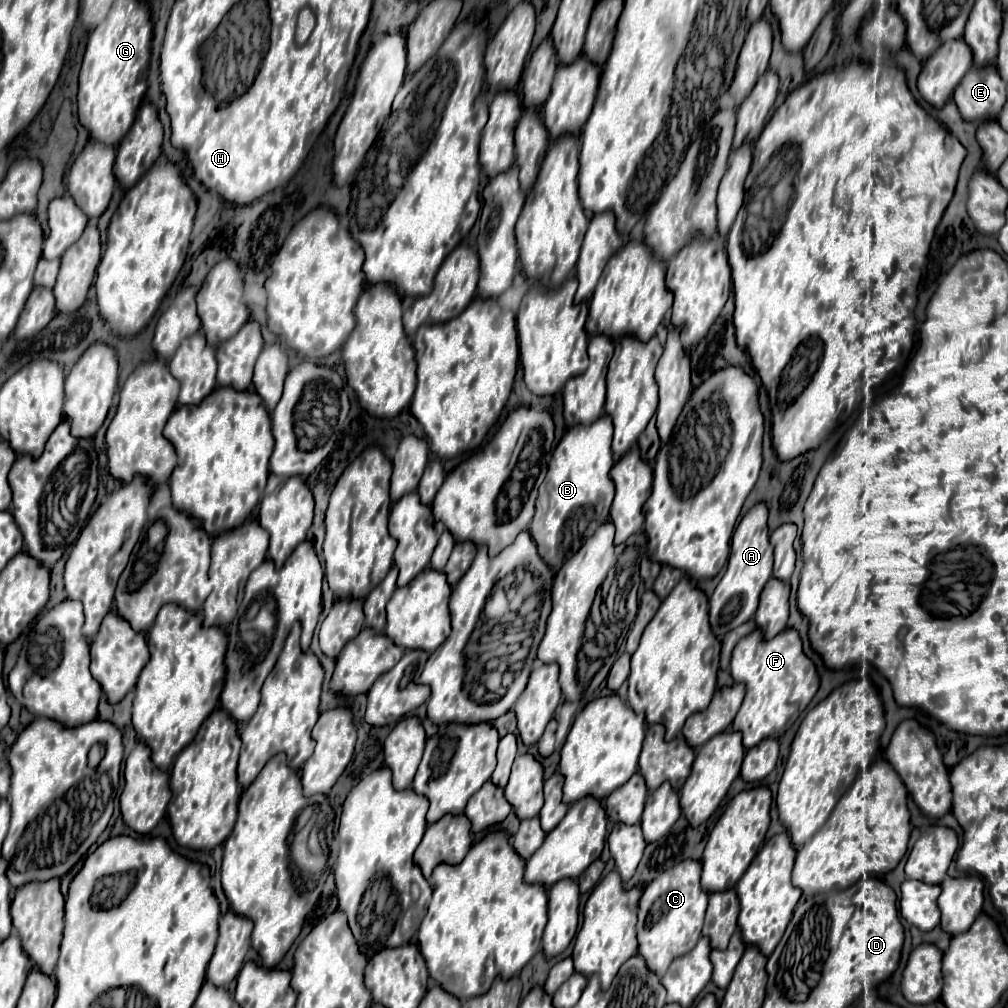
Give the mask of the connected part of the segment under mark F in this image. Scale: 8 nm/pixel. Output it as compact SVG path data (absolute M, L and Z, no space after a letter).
M786 627L772 639L766 639L762 629L754 629L742 637L732 651L730 673L734 681L746 685L744 701L732 721L732 729L742 733L746 749L766 737L780 737L792 713L798 709L804 711L818 691L816 667L804 653L800 633L794 627Z

